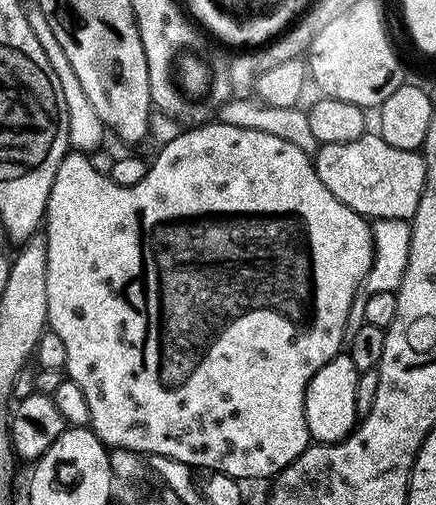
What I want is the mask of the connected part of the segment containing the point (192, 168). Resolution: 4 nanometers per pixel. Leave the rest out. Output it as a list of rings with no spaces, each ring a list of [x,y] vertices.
[[[214,120],[207,126],[195,125],[193,128],[183,129],[170,143],[160,146],[159,154],[155,156],[154,162],[149,163],[144,180],[140,184],[132,184],[132,188],[124,188],[111,180],[109,174],[101,174],[92,168],[89,157],[85,153],[70,152],[66,159],[60,164],[60,168],[54,177],[52,192],[48,196],[46,205],[46,217],[44,219],[44,235],[47,240],[47,323],[49,329],[60,340],[64,340],[64,352],[66,353],[65,377],[73,381],[80,392],[83,393],[84,400],[87,402],[87,410],[90,413],[89,429],[94,431],[94,435],[104,443],[107,448],[115,450],[130,450],[137,456],[156,456],[170,457],[172,460],[180,461],[193,468],[202,470],[215,470],[218,474],[227,474],[230,478],[237,480],[249,480],[258,478],[270,480],[278,475],[288,464],[292,464],[297,458],[306,451],[306,447],[311,445],[312,439],[308,432],[308,424],[304,416],[304,396],[310,383],[310,377],[328,360],[335,358],[343,349],[344,339],[347,337],[346,321],[350,318],[350,309],[355,309],[356,295],[359,293],[359,286],[362,285],[363,278],[369,272],[371,262],[374,259],[374,235],[371,223],[363,215],[357,214],[352,208],[345,206],[343,202],[338,202],[328,188],[320,180],[320,176],[314,170],[314,163],[311,155],[306,154],[295,144],[288,140],[282,140],[279,136],[269,135],[268,132],[256,131],[252,128],[234,127],[221,120]]]

